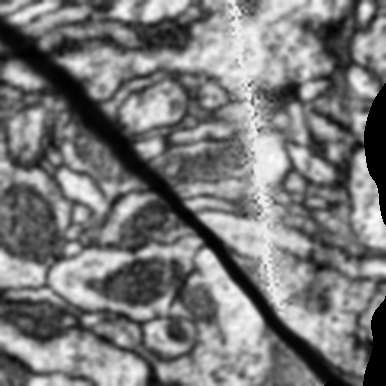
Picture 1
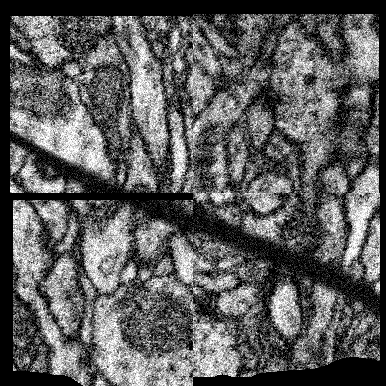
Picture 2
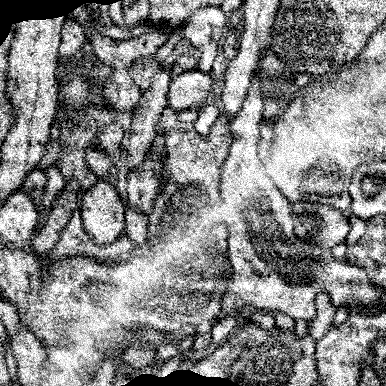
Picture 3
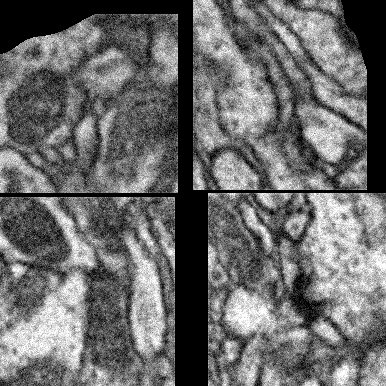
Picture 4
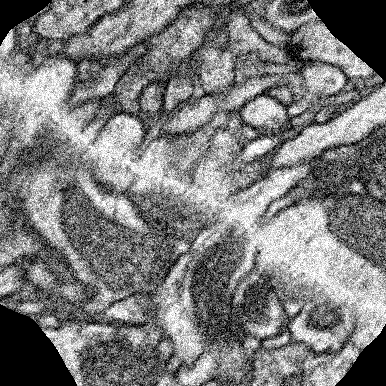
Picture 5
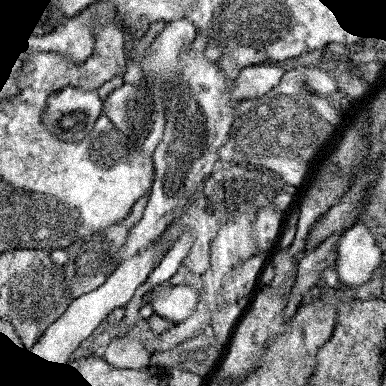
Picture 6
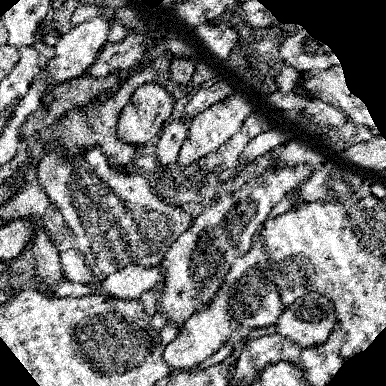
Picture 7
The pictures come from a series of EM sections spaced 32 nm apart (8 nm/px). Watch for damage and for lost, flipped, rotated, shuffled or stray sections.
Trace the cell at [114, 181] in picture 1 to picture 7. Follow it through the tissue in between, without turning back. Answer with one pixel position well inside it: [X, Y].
[118, 221]

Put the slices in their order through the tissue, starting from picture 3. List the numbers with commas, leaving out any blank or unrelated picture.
3, 5, 6, 7, 2, 1, 4

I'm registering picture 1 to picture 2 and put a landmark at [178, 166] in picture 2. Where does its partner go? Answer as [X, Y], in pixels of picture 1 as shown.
[202, 206]

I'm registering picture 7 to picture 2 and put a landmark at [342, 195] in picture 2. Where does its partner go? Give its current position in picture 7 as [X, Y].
[83, 72]

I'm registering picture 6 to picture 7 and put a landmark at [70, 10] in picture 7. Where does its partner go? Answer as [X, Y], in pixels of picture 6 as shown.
[385, 290]

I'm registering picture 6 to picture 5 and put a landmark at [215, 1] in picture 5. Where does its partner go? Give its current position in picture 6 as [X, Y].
[226, 381]

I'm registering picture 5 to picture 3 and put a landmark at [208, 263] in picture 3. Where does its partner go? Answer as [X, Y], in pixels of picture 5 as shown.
[151, 258]

